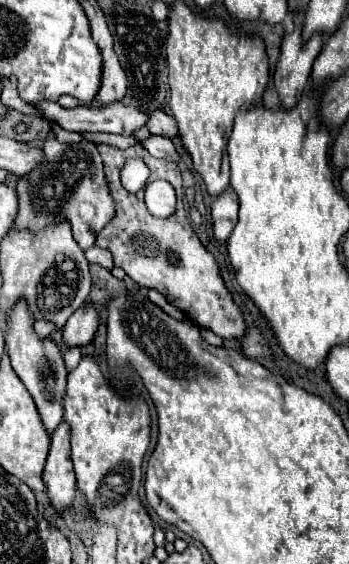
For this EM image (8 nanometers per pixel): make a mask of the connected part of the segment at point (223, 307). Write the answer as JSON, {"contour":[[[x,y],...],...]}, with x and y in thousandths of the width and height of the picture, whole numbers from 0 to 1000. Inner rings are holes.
{"contour":[[[281,255],[287,277],[298,284],[298,305],[309,330],[321,337],[321,351],[332,358],[332,383],[304,404],[275,418],[275,436],[315,443],[327,454],[327,472],[350,475],[390,504],[458,514],[487,539],[516,546],[521,553],[539,553],[533,560],[585,582],[602,582],[613,592],[636,599],[688,599],[699,592],[699,564],[682,550],[682,543],[665,535],[659,518],[648,514],[625,468],[602,447],[573,433],[562,411],[544,401],[539,383],[527,379],[527,337],[510,294],[481,284],[447,284],[407,259],[378,259],[361,266]],[[370,280],[413,284],[413,291],[430,298],[430,319],[453,316],[481,319],[504,340],[504,372],[487,387],[453,390],[441,387],[418,365],[413,365],[413,340],[367,340],[344,323],[344,305],[355,298],[355,287]]]}

